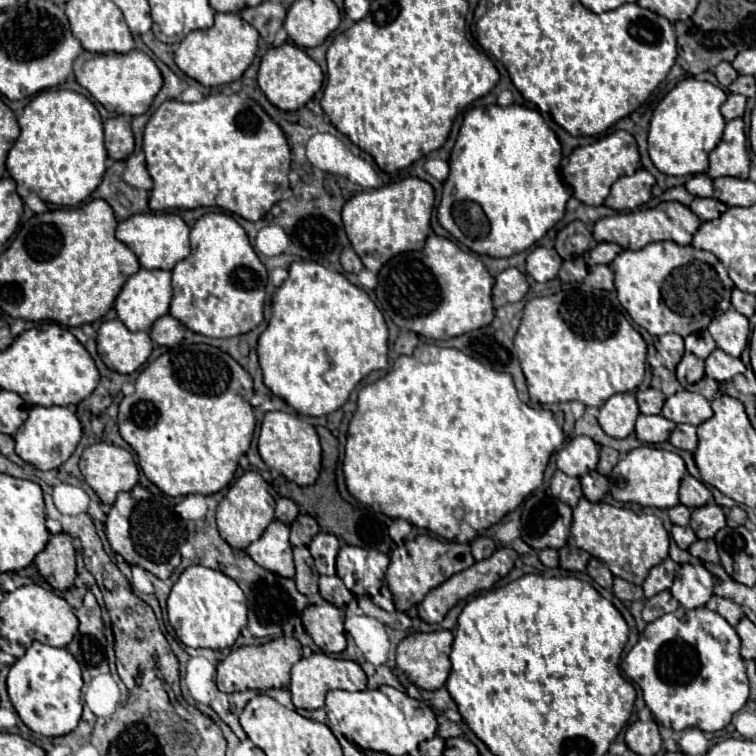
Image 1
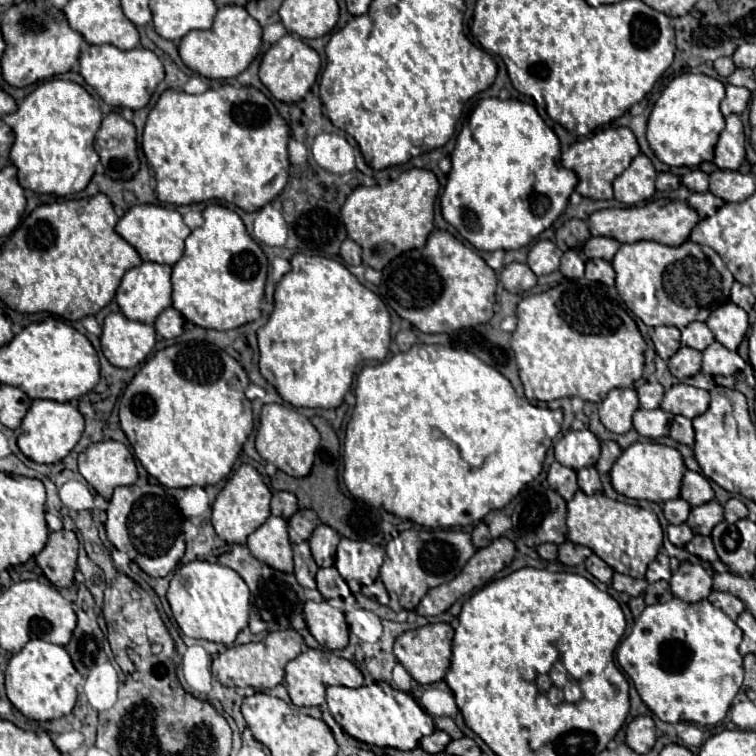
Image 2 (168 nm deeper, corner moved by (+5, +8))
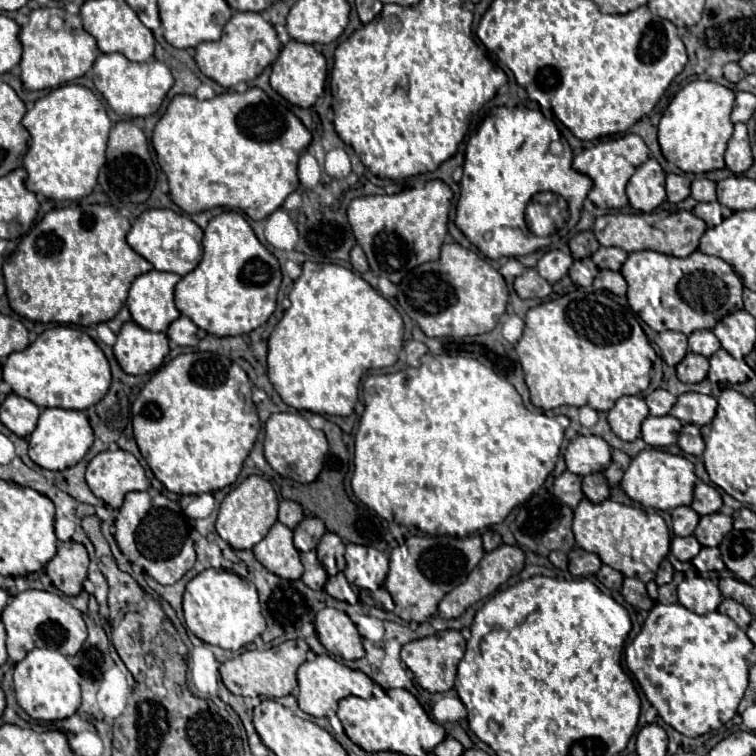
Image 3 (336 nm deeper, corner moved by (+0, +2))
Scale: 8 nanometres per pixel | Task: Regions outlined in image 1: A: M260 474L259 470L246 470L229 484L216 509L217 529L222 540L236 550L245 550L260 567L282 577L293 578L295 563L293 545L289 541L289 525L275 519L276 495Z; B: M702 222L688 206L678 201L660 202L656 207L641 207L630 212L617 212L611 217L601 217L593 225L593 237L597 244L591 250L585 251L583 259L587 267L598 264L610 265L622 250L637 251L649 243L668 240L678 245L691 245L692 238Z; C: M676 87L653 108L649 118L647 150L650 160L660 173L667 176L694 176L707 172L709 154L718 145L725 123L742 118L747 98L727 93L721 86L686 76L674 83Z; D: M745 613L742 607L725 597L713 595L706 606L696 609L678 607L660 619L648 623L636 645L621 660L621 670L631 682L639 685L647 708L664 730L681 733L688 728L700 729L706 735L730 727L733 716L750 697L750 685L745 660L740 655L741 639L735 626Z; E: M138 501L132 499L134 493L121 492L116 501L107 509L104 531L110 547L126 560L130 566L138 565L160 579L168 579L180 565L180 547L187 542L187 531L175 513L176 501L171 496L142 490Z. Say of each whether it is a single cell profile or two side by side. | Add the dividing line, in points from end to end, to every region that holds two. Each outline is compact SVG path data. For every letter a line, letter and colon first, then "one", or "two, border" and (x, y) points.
A: two, border (274, 517), (258, 538), (244, 549)
B: two, border (597, 242), (615, 242), (623, 249)
C: two, border (728, 93), (725, 101), (720, 106), (720, 113), (727, 121)
D: two, border (704, 606), (717, 612), (734, 627)
E: one

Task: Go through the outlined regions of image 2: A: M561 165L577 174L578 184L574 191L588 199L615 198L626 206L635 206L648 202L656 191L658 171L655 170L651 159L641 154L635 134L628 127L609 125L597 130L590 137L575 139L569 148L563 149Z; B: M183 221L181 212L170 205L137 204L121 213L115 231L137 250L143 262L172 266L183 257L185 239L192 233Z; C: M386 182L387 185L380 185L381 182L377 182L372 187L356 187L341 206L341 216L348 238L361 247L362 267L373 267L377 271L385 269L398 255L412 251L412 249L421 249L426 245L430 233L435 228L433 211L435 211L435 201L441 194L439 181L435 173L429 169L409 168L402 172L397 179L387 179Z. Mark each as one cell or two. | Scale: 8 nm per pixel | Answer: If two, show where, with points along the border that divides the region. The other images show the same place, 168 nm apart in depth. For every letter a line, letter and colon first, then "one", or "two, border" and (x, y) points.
A: two, border (640, 154), (612, 182), (614, 197)
B: one
C: one

